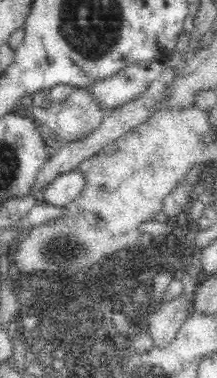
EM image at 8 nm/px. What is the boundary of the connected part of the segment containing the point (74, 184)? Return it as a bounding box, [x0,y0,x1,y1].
[43,172,84,207]

